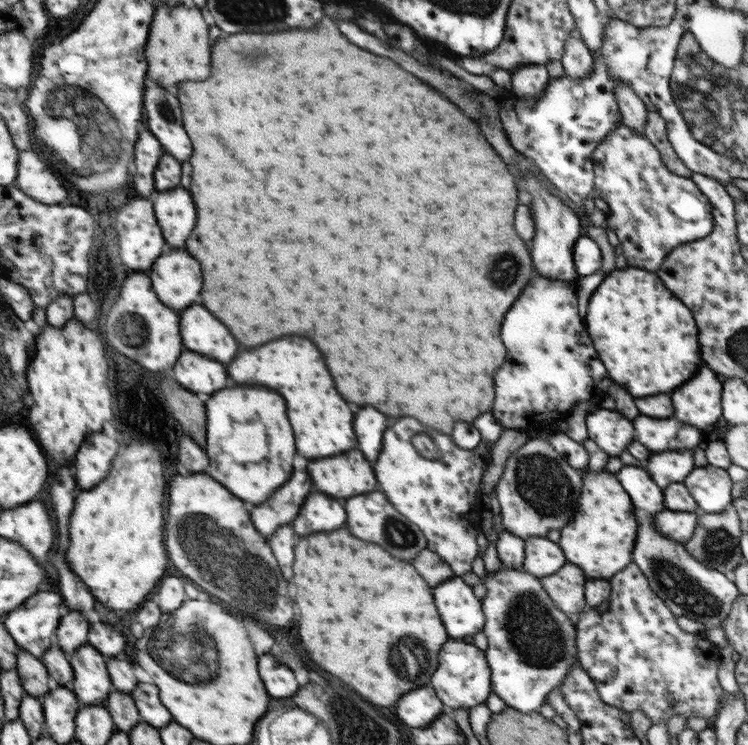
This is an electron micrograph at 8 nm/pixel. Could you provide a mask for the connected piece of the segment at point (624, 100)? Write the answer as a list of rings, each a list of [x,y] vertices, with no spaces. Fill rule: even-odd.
[[[615,80],[613,90],[620,108],[620,118],[634,133],[644,135],[644,129],[648,120],[648,110],[640,97],[625,84],[623,80]]]

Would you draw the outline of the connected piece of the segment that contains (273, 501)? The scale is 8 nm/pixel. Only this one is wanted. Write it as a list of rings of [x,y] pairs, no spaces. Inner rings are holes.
[[[296,470],[290,482],[284,484],[280,490],[276,490],[274,496],[270,496],[266,502],[250,509],[257,531],[270,536],[280,526],[290,524],[296,518],[310,490],[312,490],[312,484],[308,482],[306,470]]]

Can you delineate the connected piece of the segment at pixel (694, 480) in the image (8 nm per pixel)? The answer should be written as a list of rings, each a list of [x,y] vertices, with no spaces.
[[[712,465],[696,468],[694,476],[684,480],[684,484],[703,513],[725,512],[732,504],[732,480],[726,469]]]

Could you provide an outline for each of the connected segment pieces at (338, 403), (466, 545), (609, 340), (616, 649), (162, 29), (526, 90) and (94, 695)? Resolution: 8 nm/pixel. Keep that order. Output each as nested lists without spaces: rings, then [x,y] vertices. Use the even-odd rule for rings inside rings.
[[[284,336],[270,344],[250,348],[232,360],[230,376],[238,384],[260,384],[274,388],[288,404],[288,418],[296,436],[296,450],[304,458],[326,458],[356,446],[354,414],[334,388],[320,350],[306,338]]]
[[[406,416],[390,426],[390,432],[386,432],[386,452],[382,452],[382,460],[376,460],[382,492],[394,500],[394,508],[398,508],[398,512],[402,512],[408,520],[414,520],[414,524],[418,524],[422,532],[430,536],[430,550],[442,556],[458,577],[472,570],[472,560],[478,556],[478,518],[472,516],[472,510],[476,508],[476,498],[482,484],[480,480],[494,445],[492,441],[481,440],[474,449],[458,448],[450,436]],[[420,432],[430,434],[438,444],[438,460],[424,458],[410,444],[410,438]]]
[[[630,267],[626,270],[612,270],[590,298],[586,324],[590,324],[590,336],[594,336],[594,344],[598,344],[598,352],[602,352],[602,360],[606,360],[606,368],[610,368],[614,382],[636,398],[682,386],[688,378],[692,378],[702,362],[698,328],[690,310],[668,288],[664,288],[662,280],[654,272]]]
[[[630,564],[630,568],[617,572],[608,581],[611,584],[610,607],[587,610],[580,618],[578,635],[579,664],[595,682],[599,697],[624,712],[644,712],[652,725],[668,722],[675,715],[684,716],[686,720],[692,717],[702,717],[706,721],[716,718],[724,699],[716,678],[720,647],[702,638],[702,634],[680,630],[674,612],[654,594],[648,577],[636,564]]]
[[[162,2],[157,7],[157,16],[153,22],[154,36],[150,38],[150,76],[166,88],[188,82],[188,80],[206,80],[210,76],[209,26],[204,21],[202,8],[198,5],[185,6],[184,3]]]
[[[527,64],[511,72],[511,90],[519,97],[541,97],[549,84],[548,70],[542,64]]]
[[[88,643],[76,654],[67,654],[76,671],[74,690],[82,705],[106,705],[117,686],[109,669],[109,657],[97,646]]]

